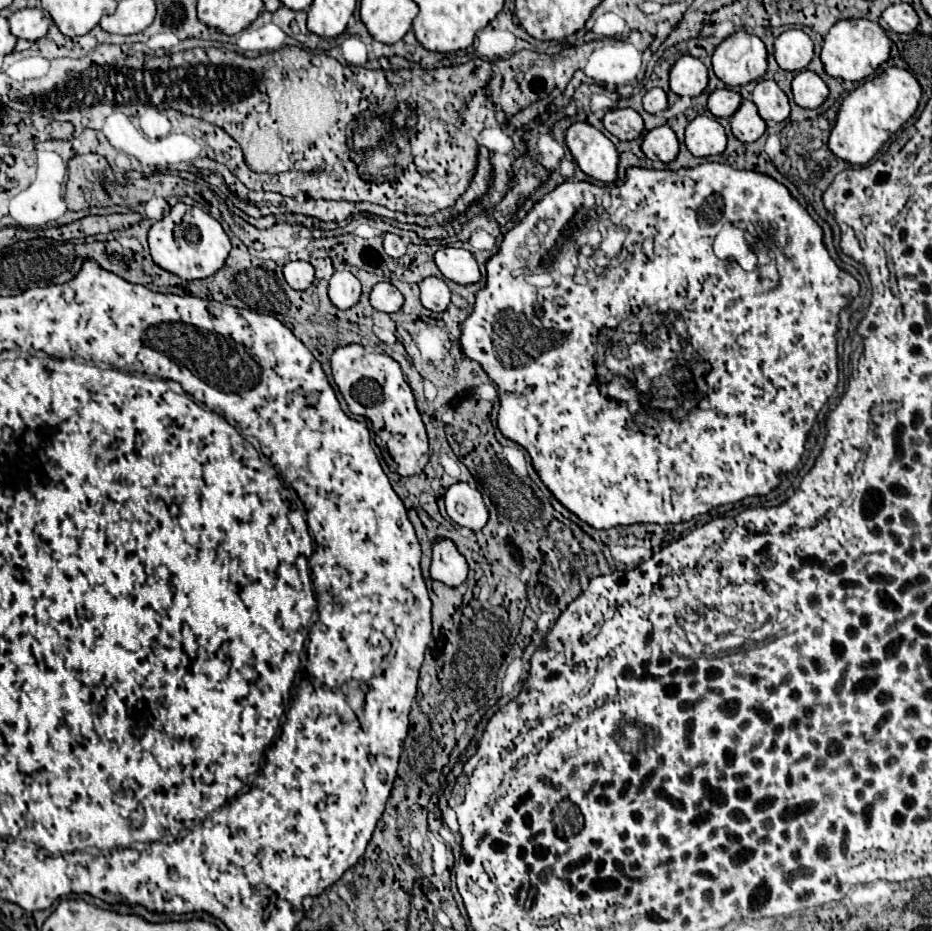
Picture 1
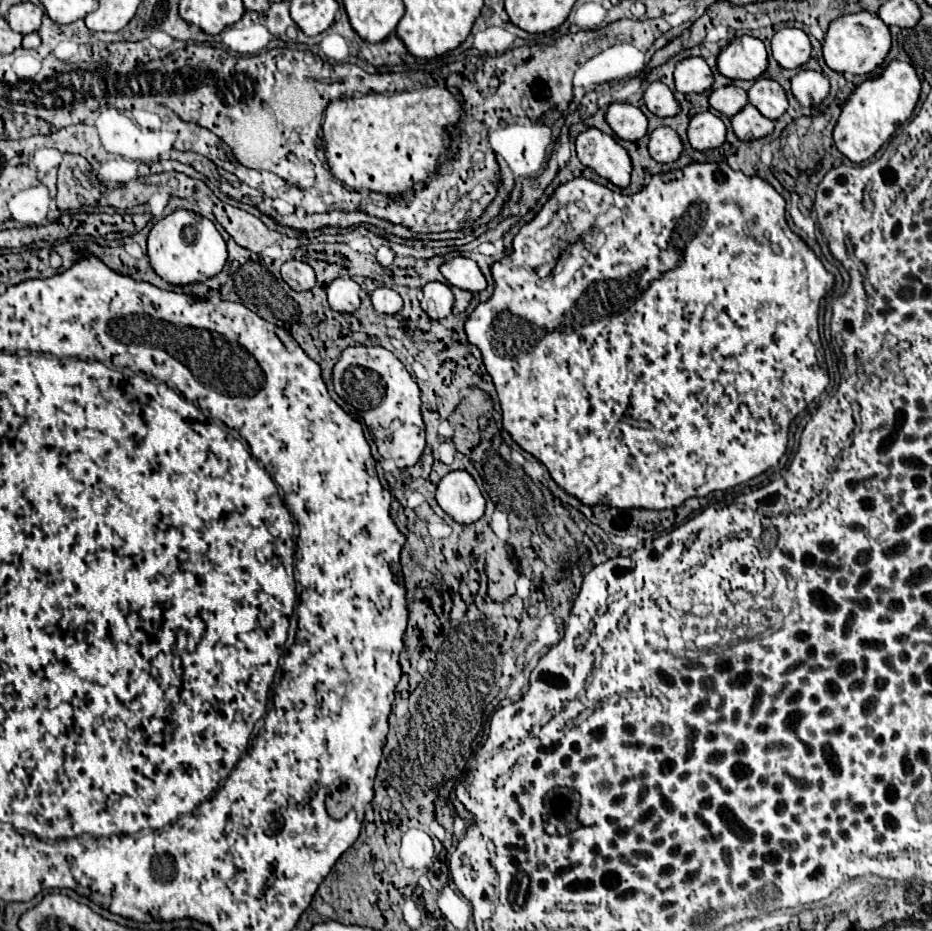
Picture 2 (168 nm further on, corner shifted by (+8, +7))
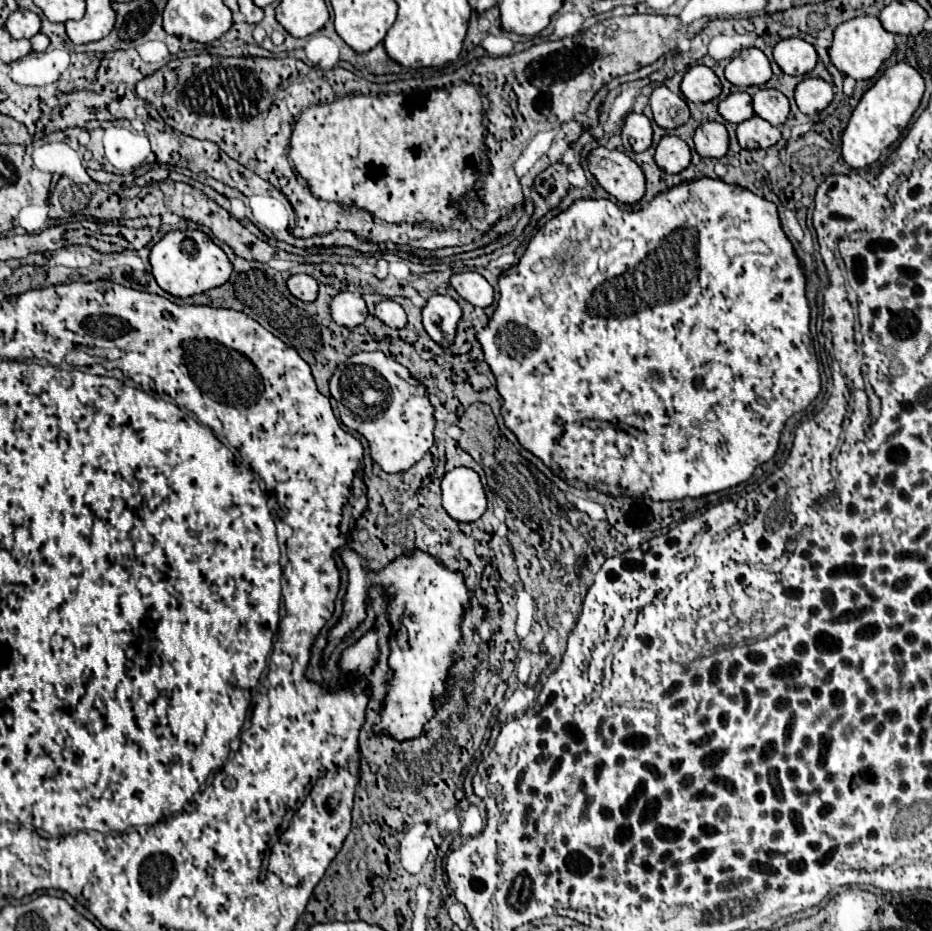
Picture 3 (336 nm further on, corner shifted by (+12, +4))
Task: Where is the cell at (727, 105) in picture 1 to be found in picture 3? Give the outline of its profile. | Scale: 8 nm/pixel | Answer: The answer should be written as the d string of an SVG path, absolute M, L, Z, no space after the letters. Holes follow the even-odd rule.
M746 92L728 94L724 100L718 102L718 112L720 112L720 116L722 116L726 122L740 124L740 122L744 122L744 120L748 120L748 118L754 116L752 98L750 98L750 94L746 94Z

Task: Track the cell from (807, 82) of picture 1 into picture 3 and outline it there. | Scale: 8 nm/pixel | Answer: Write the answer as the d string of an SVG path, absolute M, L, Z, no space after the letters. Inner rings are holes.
M804 78L794 90L794 98L800 112L808 116L822 112L832 102L832 96L832 86L822 78Z

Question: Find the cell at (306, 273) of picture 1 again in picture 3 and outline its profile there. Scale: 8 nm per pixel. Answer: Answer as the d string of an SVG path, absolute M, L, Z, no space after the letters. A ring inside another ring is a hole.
M294 274L288 278L288 290L304 302L312 302L318 294L318 284L308 274Z

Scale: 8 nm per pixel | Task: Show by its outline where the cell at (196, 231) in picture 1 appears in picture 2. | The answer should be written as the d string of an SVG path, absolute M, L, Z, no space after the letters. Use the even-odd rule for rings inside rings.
M178 209L154 223L148 237L148 257L152 269L170 285L192 285L218 275L226 265L228 253L222 235L210 219Z

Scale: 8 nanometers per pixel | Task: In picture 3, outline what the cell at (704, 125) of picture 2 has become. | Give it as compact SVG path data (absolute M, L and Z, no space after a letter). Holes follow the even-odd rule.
M702 122L694 132L696 152L704 158L722 158L728 152L728 132L720 122Z

